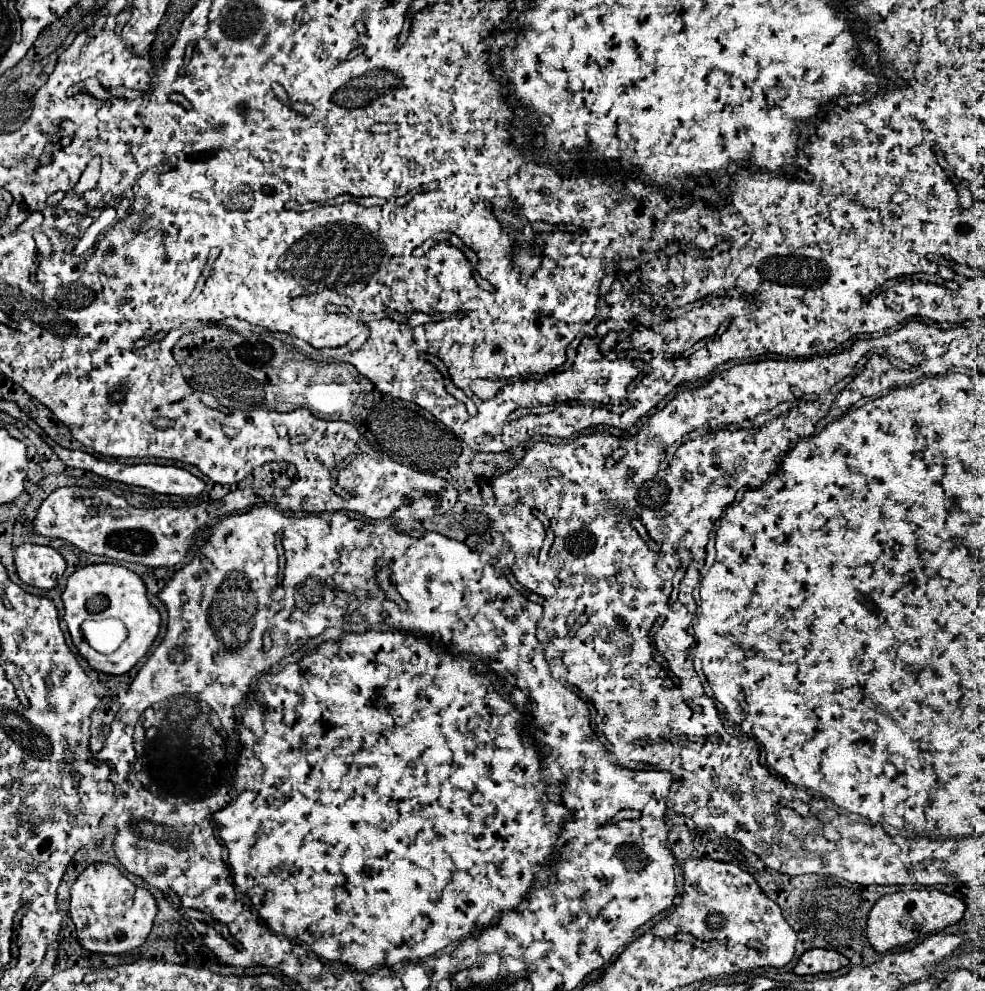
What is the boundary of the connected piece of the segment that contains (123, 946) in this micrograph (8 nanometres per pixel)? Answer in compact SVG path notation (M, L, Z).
M111 863L89 865L71 885L69 915L75 923L79 945L89 953L119 955L141 947L153 927L157 907L147 889L135 887Z

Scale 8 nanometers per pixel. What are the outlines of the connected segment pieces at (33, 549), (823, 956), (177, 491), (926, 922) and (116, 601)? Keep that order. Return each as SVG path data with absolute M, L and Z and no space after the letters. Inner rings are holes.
M25 543L15 549L15 567L23 583L37 589L53 589L67 565L53 547Z
M809 949L805 951L793 973L795 975L817 975L817 973L833 973L841 967L845 967L849 963L849 959L845 959L845 955L837 953L837 951L827 951L827 949Z
M45 439L49 443L49 447L53 449L53 453L69 467L75 467L75 469L83 469L83 471L93 471L105 479L111 479L111 481L121 481L121 483L127 483L127 485L137 485L137 487L147 487L155 493L163 493L163 495L181 495L181 497L187 497L187 495L199 495L203 489L205 489L205 483L201 479L197 479L195 475L191 475L189 471L181 469L181 467L173 467L173 465L155 465L155 463L139 463L139 465L125 465L125 463L119 463L119 461L105 461L105 459L97 459L85 451L71 451L71 449L61 449L61 445L53 443L51 439Z
M909 889L897 891L881 897L867 917L867 939L877 953L885 953L889 949L907 945L917 941L927 933L935 933L945 929L947 925L957 923L965 913L965 903L953 895L943 891L927 891L927 889Z
M87 565L79 571L75 571L69 579L67 579L67 587L61 593L63 605L65 605L65 623L69 627L73 645L79 645L83 639L83 635L79 633L79 625L85 619L105 619L105 617L117 617L125 623L129 637L127 641L111 655L101 655L97 651L91 649L79 649L79 653L87 659L87 663L101 673L107 675L123 675L127 671L131 671L135 667L135 663L147 653L149 645L155 641L157 633L159 633L159 625L161 625L161 617L157 613L157 609L147 601L145 595L145 585L139 579L139 575L135 575L133 571L129 571L123 565Z

